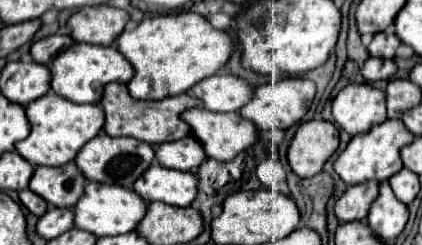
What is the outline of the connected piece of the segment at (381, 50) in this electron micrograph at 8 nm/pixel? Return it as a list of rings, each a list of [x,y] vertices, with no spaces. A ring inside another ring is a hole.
[[[387,28],[379,34],[375,34],[373,42],[367,46],[371,56],[379,56],[379,58],[393,58],[395,50],[399,48],[401,40],[397,38],[397,34],[393,32],[393,28]]]

